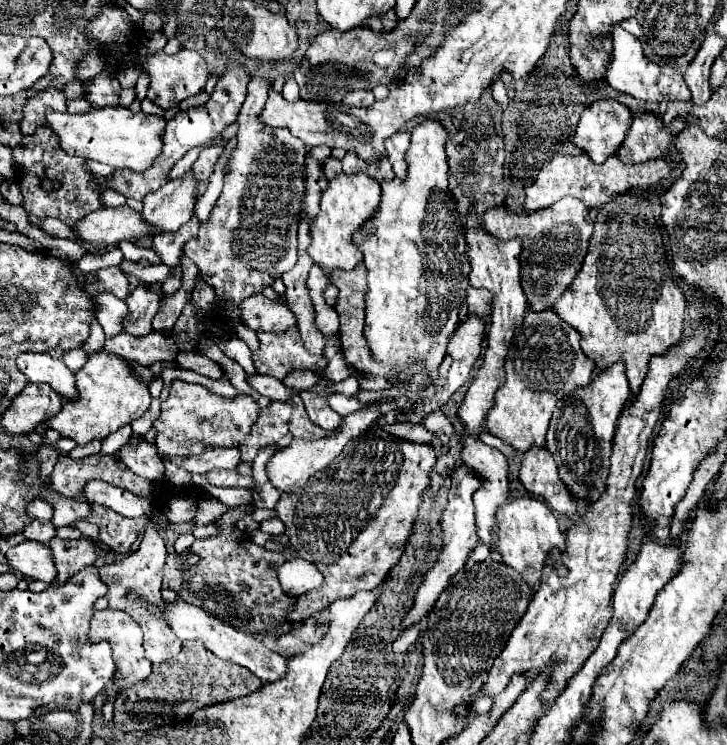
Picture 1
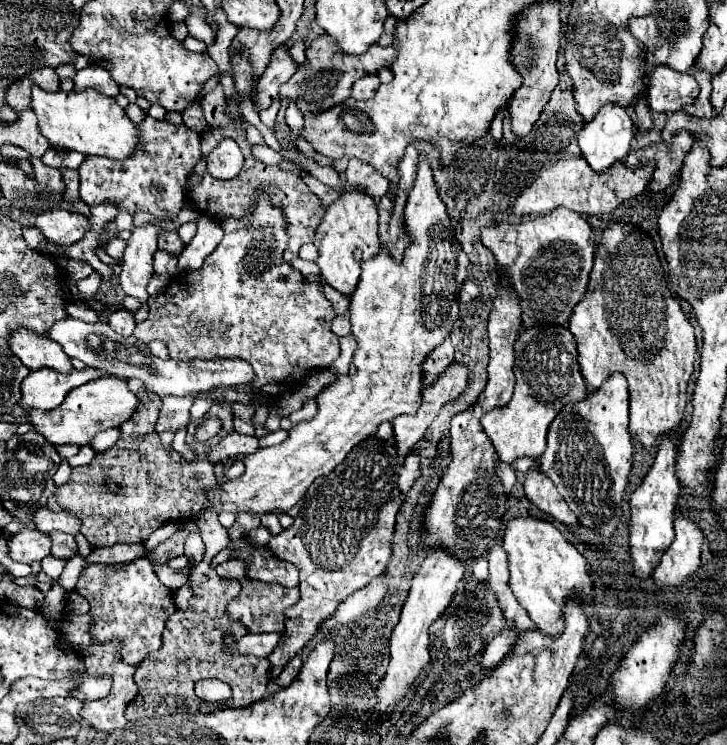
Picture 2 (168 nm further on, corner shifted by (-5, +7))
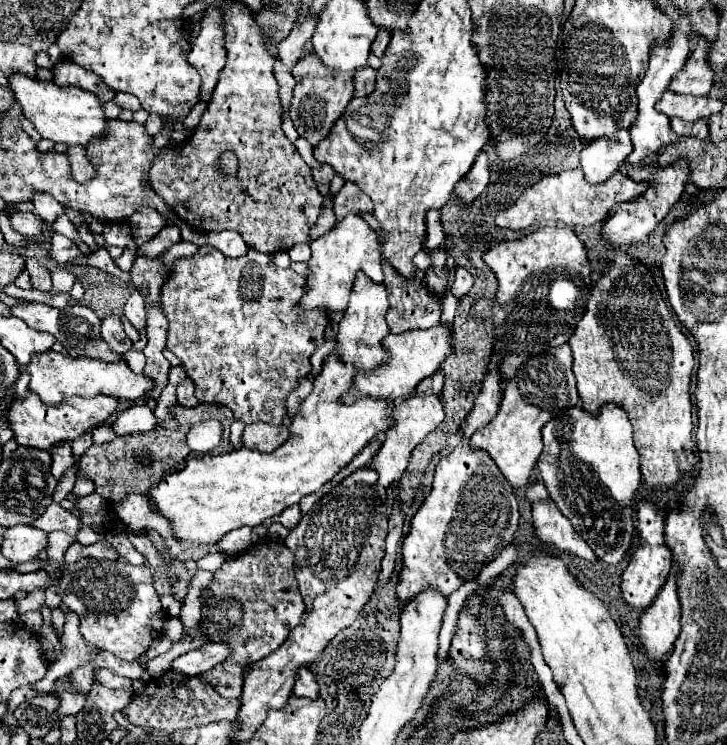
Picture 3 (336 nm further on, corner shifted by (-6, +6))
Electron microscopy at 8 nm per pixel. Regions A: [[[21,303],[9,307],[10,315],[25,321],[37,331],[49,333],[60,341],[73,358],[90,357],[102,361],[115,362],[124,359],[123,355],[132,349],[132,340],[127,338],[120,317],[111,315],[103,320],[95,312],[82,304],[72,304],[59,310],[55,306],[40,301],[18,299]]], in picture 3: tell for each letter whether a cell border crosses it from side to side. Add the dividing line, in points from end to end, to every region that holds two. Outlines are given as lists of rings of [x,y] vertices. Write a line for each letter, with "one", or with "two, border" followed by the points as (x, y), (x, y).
A: two, border (101, 320), (99, 328), (100, 337), (111, 350), (122, 356)

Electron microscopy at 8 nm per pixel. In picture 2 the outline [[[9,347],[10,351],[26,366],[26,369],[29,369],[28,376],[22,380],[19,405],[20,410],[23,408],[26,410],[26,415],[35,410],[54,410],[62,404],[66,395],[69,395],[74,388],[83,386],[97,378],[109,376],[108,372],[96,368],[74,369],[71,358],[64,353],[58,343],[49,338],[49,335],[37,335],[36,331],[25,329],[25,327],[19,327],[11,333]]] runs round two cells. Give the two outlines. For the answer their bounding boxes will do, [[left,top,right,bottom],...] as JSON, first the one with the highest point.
[[9,327,74,373],[19,367,109,415]]

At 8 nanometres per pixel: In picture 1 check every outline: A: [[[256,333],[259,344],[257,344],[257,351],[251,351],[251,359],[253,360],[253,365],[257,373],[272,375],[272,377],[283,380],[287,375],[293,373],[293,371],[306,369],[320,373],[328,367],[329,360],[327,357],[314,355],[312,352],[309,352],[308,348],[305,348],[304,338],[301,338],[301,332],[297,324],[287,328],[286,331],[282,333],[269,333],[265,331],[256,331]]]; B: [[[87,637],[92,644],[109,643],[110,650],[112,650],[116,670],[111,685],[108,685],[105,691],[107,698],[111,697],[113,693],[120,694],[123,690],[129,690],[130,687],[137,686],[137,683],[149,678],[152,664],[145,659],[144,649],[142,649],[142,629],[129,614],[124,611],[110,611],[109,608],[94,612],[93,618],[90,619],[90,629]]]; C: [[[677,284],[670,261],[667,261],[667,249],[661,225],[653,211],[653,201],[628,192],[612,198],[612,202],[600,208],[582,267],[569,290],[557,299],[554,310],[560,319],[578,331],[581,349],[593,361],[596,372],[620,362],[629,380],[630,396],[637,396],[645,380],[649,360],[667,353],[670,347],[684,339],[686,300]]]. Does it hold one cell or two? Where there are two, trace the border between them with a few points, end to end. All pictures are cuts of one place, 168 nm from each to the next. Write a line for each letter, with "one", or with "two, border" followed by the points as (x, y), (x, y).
A: one
B: one
C: one

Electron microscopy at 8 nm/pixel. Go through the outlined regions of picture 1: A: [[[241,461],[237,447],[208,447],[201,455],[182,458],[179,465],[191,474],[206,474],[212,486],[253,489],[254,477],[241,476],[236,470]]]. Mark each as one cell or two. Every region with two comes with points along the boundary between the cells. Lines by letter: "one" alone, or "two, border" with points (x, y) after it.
A: two, border (235, 470), (213, 469), (205, 473)

